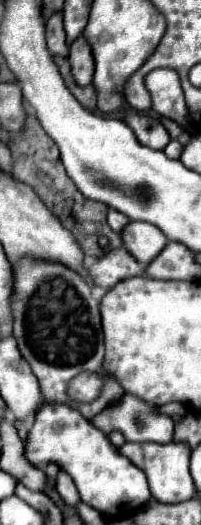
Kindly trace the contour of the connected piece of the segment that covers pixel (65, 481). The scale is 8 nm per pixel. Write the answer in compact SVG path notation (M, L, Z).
M62 470L58 474L58 478L56 478L56 490L58 490L58 494L62 496L62 500L68 506L76 506L80 502L80 496L78 496L78 490L76 490L72 478L66 472L62 472Z

